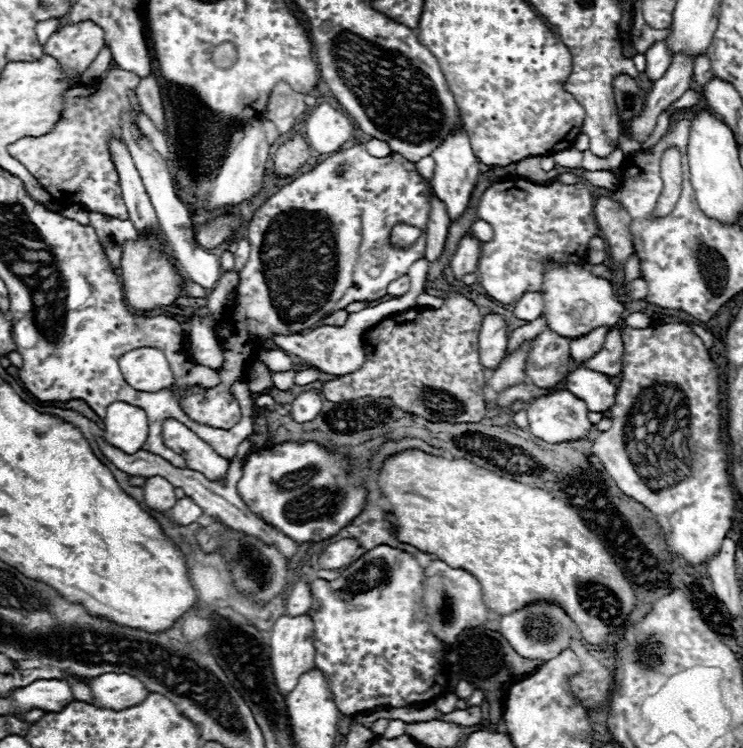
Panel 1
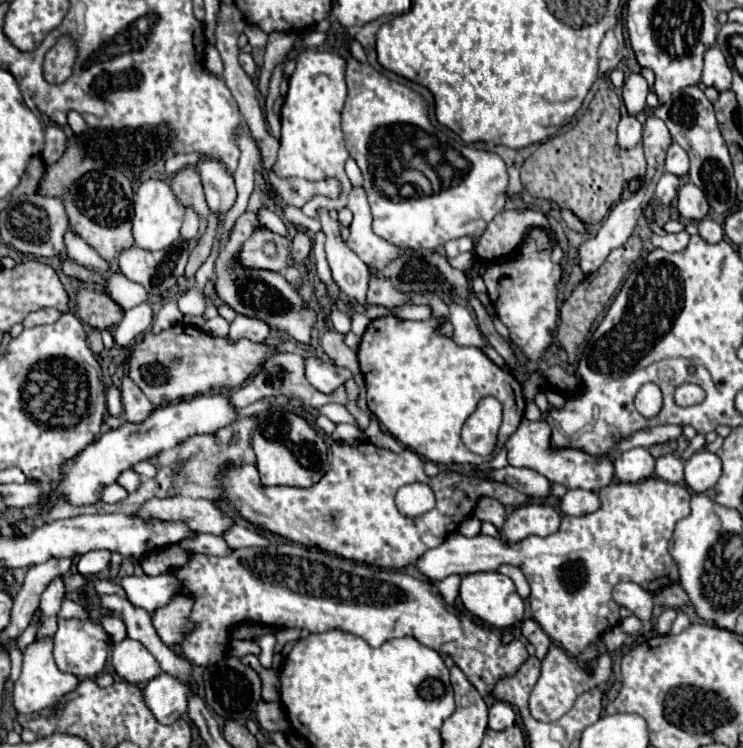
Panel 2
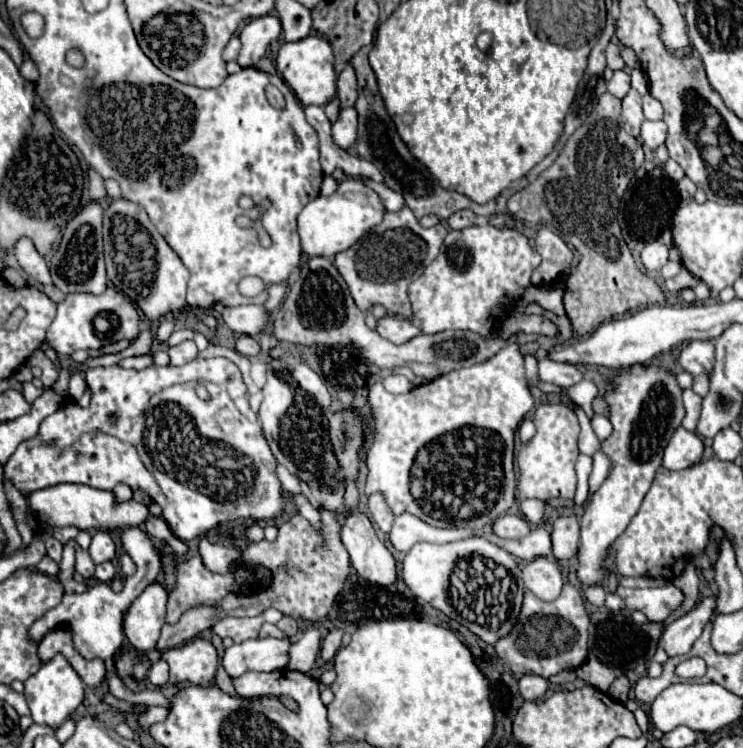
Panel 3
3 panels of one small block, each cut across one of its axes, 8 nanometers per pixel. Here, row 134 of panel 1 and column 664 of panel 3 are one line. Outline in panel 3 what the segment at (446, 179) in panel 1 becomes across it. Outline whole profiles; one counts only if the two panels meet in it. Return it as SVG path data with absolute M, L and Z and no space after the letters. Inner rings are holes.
M678 428L676 434L670 438L668 446L664 448L662 466L668 470L684 470L700 462L704 452L704 446L698 438L698 434L688 432L686 428Z

